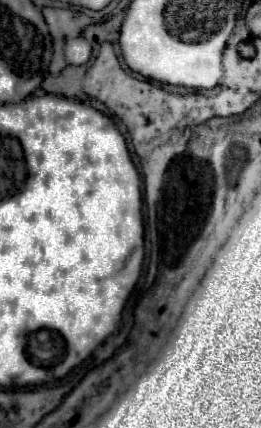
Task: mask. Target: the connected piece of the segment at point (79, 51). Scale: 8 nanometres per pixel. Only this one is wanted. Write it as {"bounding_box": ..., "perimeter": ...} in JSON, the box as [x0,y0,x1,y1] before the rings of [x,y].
{"bounding_box":[64,36,92,66],"perimeter":[[[78,36],[78,38],[72,38],[72,40],[66,44],[64,54],[66,54],[66,62],[68,62],[68,64],[80,66],[80,64],[86,64],[86,62],[90,60],[92,48],[90,48],[90,44],[86,42],[86,38]]]}

